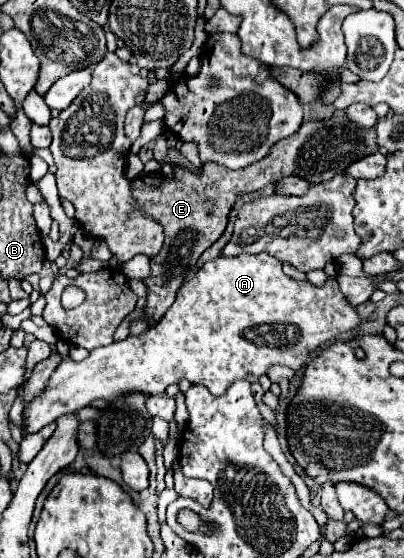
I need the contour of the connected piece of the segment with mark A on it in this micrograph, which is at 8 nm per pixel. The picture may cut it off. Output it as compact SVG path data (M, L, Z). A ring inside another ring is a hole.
M244 253L244 255L236 255L236 257L216 257L216 259L208 261L192 279L184 281L182 289L178 291L178 297L176 297L174 305L166 311L166 315L160 319L160 323L158 323L156 327L148 329L144 335L136 335L136 337L130 335L130 337L126 337L124 341L118 341L118 343L112 343L112 345L106 345L106 347L98 347L98 349L90 351L90 355L88 355L84 361L80 361L80 363L76 363L76 361L72 361L72 359L68 357L68 343L64 340L58 340L56 349L62 355L62 362L58 365L58 369L52 373L52 377L48 379L46 389L44 389L36 399L32 399L32 403L28 403L28 407L24 407L24 411L22 411L22 433L24 433L24 435L36 433L36 431L40 431L42 427L46 427L48 423L56 421L58 417L68 415L68 413L74 413L74 411L86 407L90 401L96 401L96 399L108 399L108 401L110 401L110 399L116 399L116 397L126 395L126 393L132 393L132 391L142 391L142 393L154 395L154 393L162 393L168 385L178 383L178 379L188 379L190 383L204 385L212 395L222 395L222 393L224 393L234 381L238 381L238 379L246 379L246 381L250 381L250 383L256 383L258 377L266 373L268 365L274 365L274 363L282 363L282 365L288 365L290 369L298 371L298 369L302 369L302 365L306 363L308 353L316 351L322 343L334 341L334 339L336 339L338 335L342 335L344 331L354 329L358 323L360 323L360 317L356 315L354 307L348 305L348 301L342 297L342 293L340 293L336 281L326 281L322 287L314 287L314 285L310 285L308 281L294 281L294 279L288 279L288 277L284 275L284 271L282 271L282 263L280 263L278 259L274 259L272 255L268 255L268 253L260 253L260 255L246 255L246 253Z

